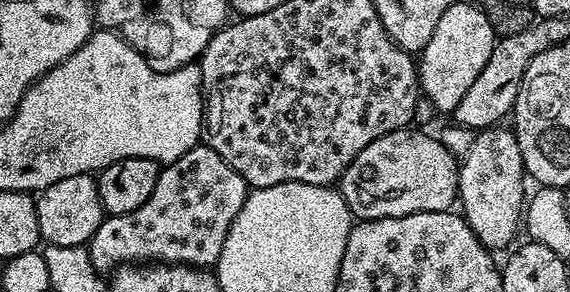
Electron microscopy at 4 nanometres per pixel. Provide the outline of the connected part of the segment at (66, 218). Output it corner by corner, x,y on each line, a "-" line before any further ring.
89,172
73,174
73,178
61,178
61,182
53,182
53,186
44,188
38,193
35,209
40,237
53,246
86,245
93,238
93,234
97,234
105,219
99,197
99,181

